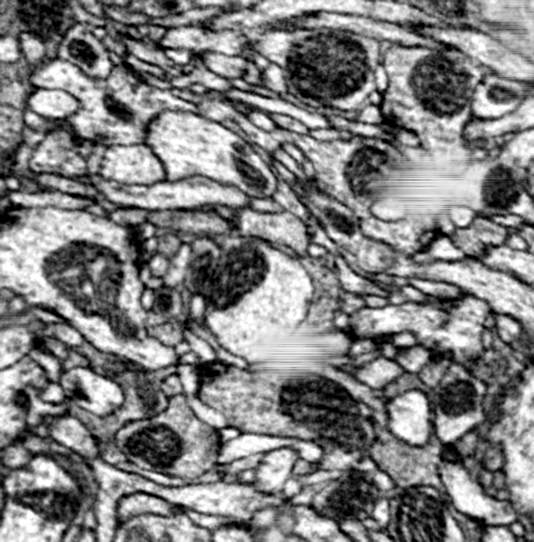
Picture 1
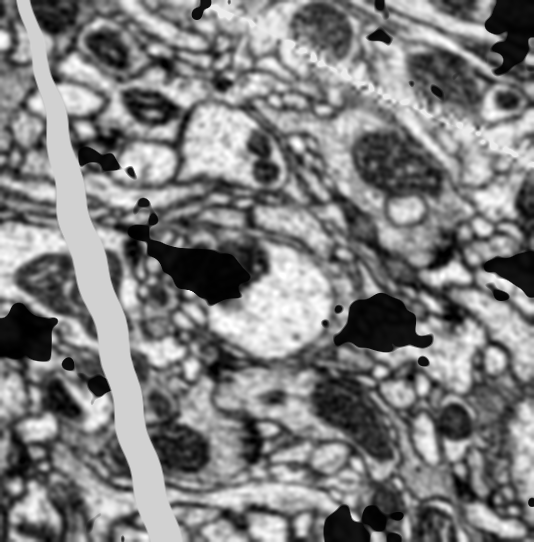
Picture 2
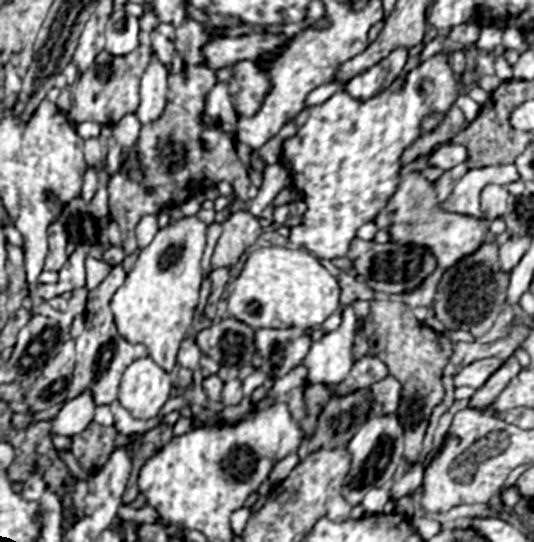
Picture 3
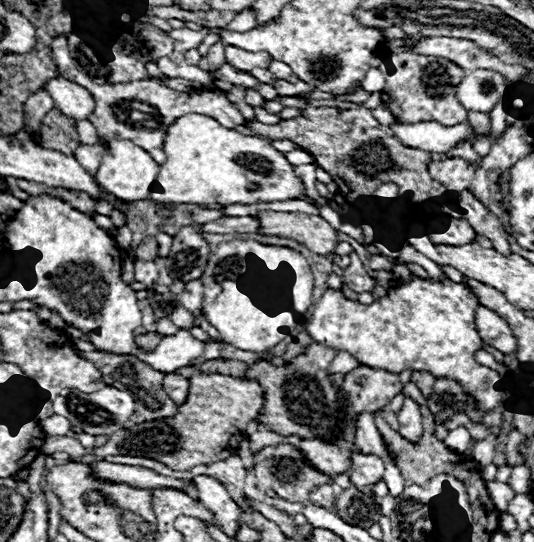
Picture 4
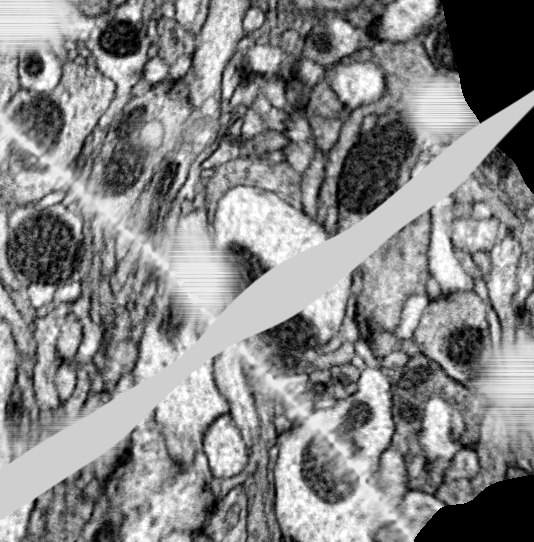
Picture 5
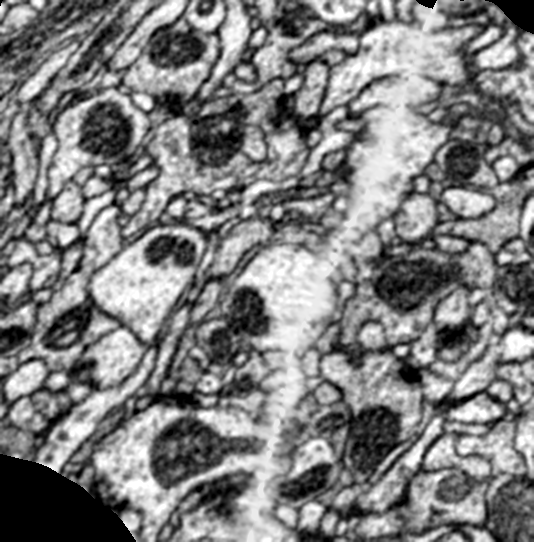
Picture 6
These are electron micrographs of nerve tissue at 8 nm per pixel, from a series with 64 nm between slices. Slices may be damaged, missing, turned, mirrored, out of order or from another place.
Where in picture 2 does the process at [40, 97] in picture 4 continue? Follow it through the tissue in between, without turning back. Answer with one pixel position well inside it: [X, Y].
[27, 132]

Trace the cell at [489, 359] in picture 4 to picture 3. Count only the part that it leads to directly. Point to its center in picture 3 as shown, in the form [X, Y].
[434, 45]

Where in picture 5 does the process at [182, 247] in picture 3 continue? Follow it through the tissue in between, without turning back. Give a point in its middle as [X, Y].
[187, 397]

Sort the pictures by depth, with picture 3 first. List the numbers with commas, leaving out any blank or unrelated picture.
3, 4, 6, 2, 1, 5

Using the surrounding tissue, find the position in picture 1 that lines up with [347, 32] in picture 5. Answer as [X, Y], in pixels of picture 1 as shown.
[456, 427]

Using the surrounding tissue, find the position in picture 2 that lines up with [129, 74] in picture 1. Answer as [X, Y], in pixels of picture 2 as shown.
[164, 63]

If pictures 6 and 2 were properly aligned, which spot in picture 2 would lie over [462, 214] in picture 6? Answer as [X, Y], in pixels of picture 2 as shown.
[416, 437]

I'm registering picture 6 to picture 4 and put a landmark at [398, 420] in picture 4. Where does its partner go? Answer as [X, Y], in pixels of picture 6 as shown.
[458, 212]

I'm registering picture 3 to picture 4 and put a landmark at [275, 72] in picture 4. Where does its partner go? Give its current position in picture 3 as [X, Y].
[71, 227]

